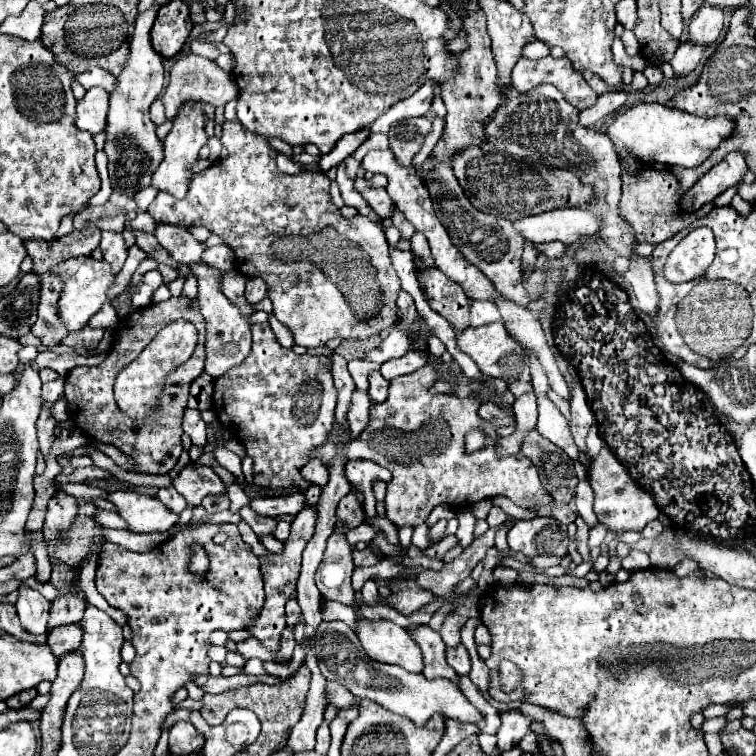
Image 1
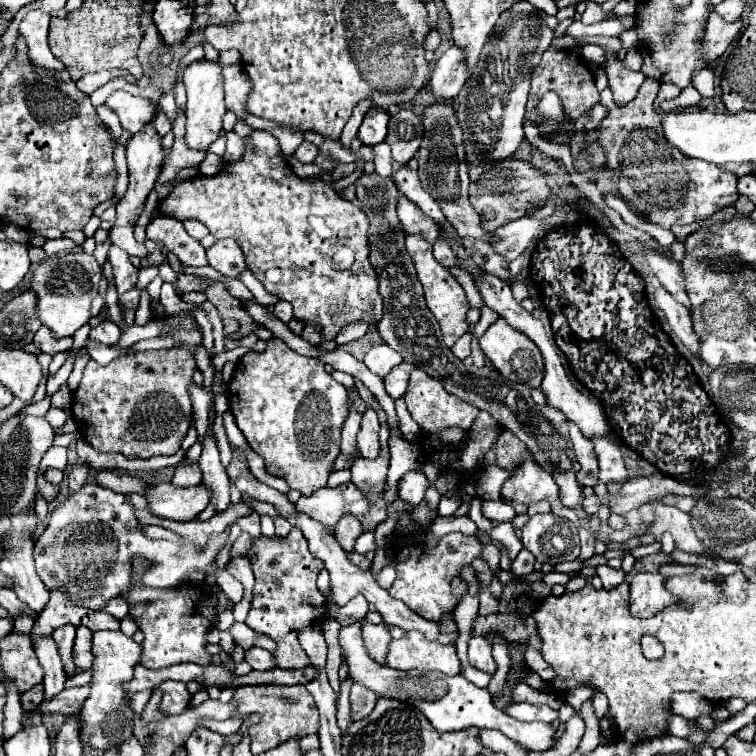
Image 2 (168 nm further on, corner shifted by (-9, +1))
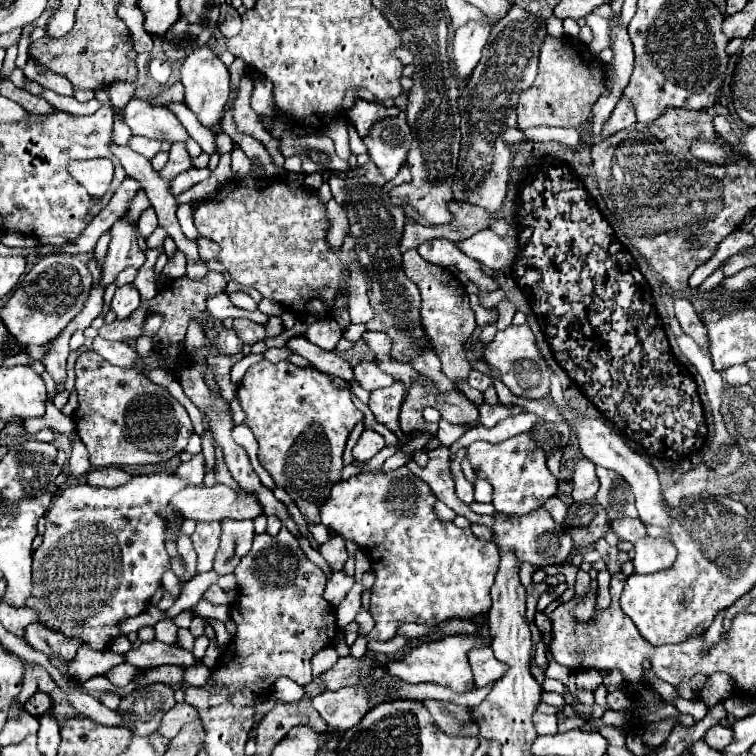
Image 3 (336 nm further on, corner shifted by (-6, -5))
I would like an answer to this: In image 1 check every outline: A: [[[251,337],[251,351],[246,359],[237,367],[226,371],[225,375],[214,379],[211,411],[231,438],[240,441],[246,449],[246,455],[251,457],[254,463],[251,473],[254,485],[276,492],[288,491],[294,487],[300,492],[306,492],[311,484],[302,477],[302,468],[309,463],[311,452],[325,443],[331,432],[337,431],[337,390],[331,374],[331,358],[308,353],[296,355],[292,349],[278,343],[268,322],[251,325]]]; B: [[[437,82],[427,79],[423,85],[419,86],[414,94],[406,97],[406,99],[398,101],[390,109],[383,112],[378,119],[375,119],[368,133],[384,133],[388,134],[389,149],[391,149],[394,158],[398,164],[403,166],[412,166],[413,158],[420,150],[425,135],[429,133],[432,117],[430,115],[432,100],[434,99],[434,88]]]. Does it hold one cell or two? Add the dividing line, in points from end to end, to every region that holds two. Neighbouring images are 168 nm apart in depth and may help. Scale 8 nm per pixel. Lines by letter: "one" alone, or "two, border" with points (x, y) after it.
A: one
B: two, border (427, 116), (417, 115), (400, 119), (388, 133)

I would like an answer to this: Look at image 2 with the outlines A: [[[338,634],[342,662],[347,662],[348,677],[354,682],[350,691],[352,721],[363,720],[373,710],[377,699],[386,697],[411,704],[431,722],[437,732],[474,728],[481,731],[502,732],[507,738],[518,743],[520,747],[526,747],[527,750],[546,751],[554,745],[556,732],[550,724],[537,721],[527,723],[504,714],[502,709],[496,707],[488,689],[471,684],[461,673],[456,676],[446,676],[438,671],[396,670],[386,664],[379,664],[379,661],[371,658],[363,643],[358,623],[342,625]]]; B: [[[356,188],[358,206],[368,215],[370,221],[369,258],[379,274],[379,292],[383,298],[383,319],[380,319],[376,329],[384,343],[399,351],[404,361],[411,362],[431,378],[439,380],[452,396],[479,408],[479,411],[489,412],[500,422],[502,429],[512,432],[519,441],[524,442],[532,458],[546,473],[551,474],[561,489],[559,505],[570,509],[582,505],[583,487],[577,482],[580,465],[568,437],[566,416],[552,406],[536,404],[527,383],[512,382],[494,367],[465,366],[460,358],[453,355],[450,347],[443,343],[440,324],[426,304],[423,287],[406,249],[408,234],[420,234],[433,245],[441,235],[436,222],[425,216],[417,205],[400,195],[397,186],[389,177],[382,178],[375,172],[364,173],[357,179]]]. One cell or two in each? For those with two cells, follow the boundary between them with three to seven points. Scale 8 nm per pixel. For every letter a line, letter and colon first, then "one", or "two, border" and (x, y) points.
A: two, border (354, 683), (364, 685), (379, 697)
B: two, border (399, 194), (395, 199), (395, 213), (399, 220), (400, 228), (406, 234)

